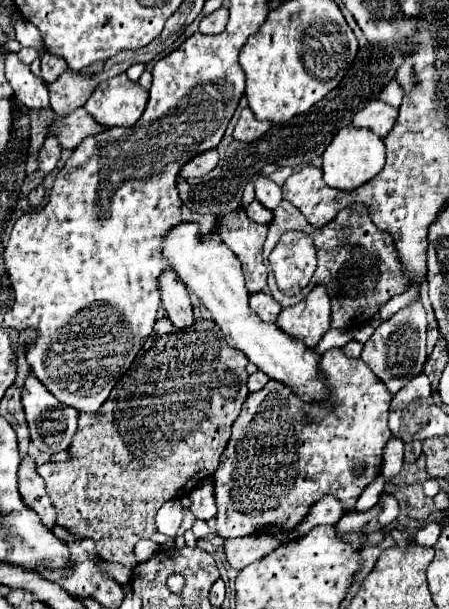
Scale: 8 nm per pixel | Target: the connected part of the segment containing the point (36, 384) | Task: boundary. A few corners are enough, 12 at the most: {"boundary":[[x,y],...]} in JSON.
{"boundary":[[36,376],[22,388],[32,444],[48,454],[70,446],[78,412]]}

